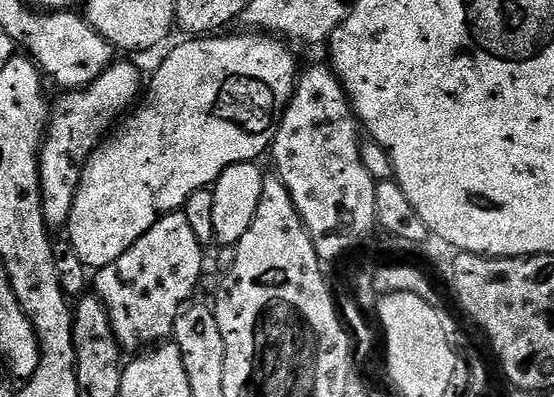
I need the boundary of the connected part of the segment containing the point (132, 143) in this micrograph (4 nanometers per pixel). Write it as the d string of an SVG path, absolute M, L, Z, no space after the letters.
M228 34L188 38L183 41L185 44L178 45L161 62L152 81L149 84L147 81L146 91L135 111L84 163L66 225L66 240L78 258L82 258L85 268L99 270L122 258L122 254L126 254L146 230L154 227L161 216L181 211L190 194L215 185L230 165L259 161L259 156L271 149L276 126L296 89L298 67L292 57L293 49L271 34L224 35Z

